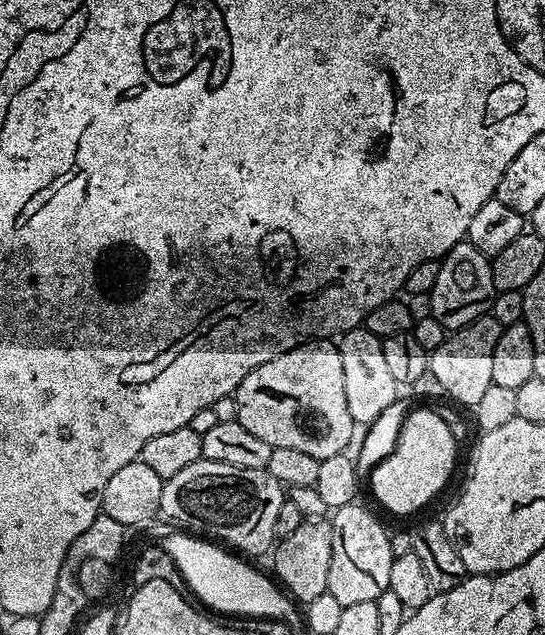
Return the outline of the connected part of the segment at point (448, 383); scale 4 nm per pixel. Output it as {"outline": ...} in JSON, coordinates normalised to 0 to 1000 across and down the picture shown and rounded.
{"outline":[[[892,491],[868,507],[861,507],[848,520],[829,521],[806,548],[787,557],[787,584],[813,605],[818,622],[840,641],[866,643],[905,608],[901,598],[901,561],[908,561],[908,542],[916,542],[916,529],[923,515],[903,493]]]}

